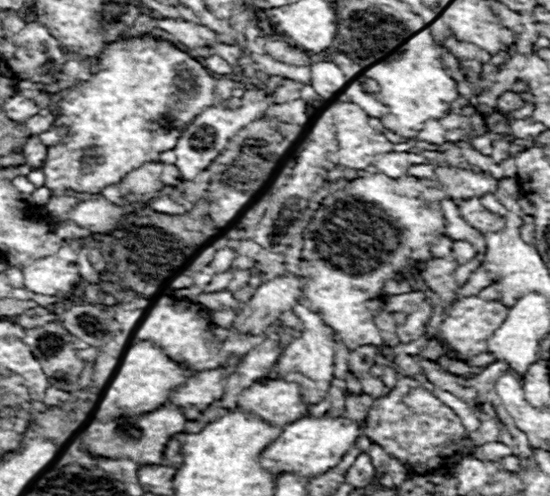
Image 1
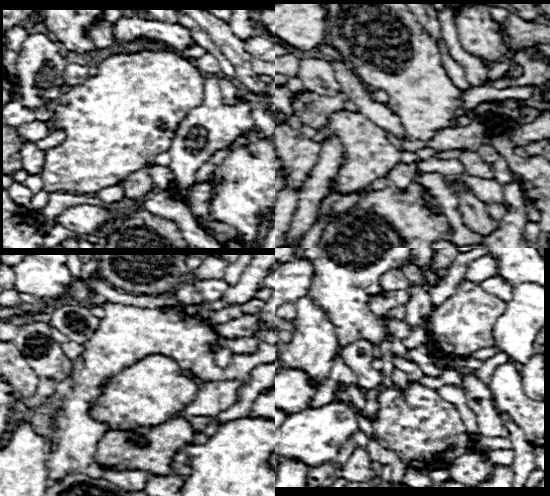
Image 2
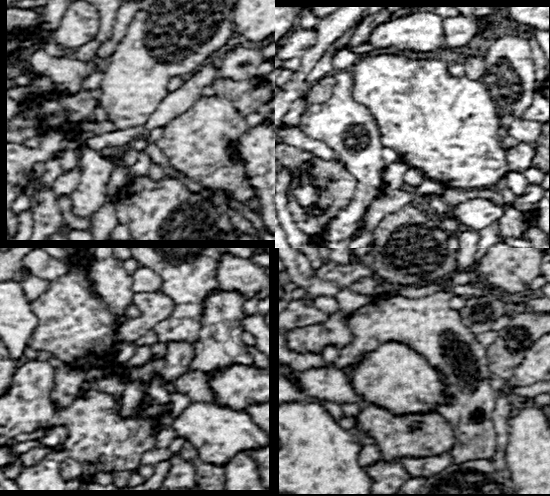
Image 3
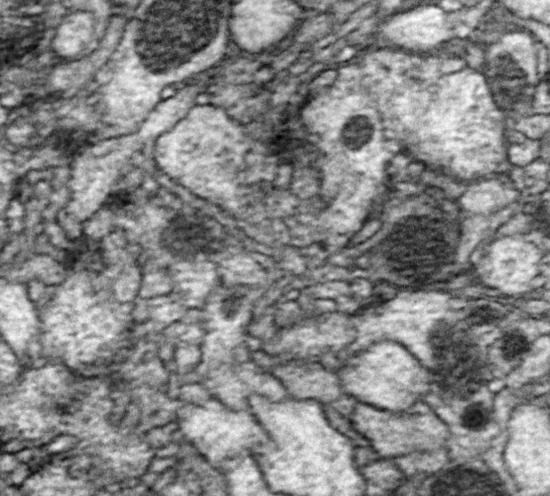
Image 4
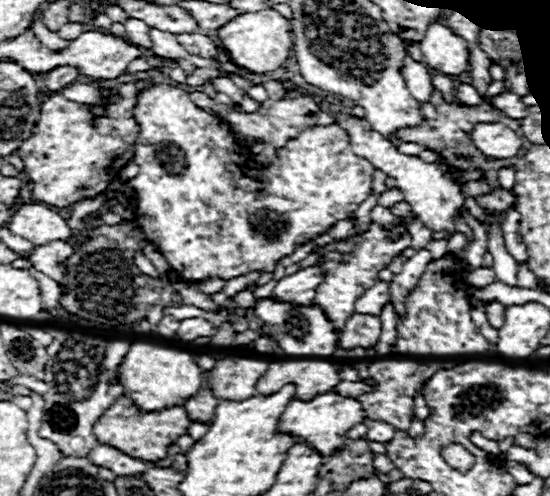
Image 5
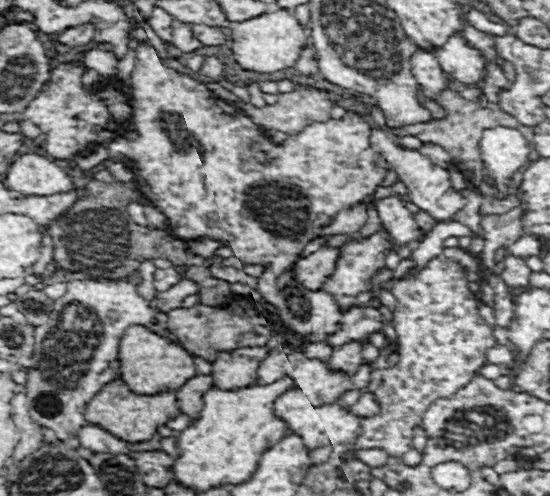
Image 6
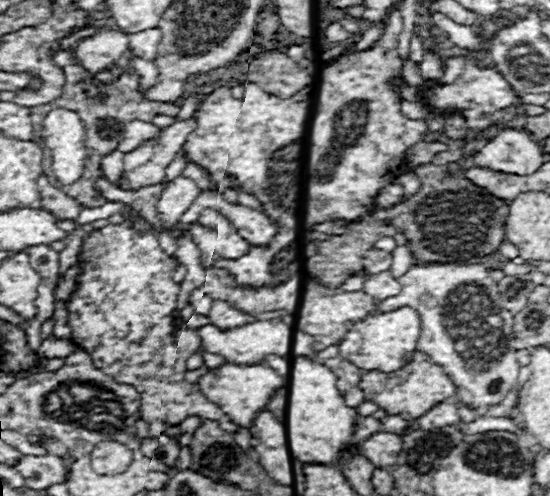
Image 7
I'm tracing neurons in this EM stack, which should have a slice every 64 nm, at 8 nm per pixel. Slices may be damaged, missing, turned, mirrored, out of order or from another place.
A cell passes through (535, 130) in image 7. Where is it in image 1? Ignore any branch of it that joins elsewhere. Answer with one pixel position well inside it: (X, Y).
(34, 151)

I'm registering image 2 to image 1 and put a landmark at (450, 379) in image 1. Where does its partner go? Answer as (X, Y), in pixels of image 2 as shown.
(448, 374)

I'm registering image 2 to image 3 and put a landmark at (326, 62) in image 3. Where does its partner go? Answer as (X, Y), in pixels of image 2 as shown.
(225, 64)

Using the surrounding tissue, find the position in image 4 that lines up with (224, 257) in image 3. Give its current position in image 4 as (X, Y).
(231, 263)

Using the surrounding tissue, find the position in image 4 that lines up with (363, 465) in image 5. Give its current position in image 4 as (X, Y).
(176, 471)

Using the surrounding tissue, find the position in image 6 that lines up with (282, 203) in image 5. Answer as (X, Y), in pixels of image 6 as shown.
(294, 189)

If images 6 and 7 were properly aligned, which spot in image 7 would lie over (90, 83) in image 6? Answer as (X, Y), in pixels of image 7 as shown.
(448, 66)

